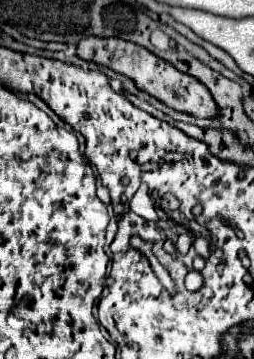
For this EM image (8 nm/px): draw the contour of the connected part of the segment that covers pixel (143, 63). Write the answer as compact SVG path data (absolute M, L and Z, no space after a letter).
M86 37L78 43L78 57L86 59L86 61L94 61L98 65L110 67L116 73L126 75L128 79L132 79L136 83L138 89L146 91L148 95L156 97L158 101L162 101L164 105L188 113L188 115L196 115L196 117L204 117L204 119L212 119L216 117L216 101L212 99L212 95L208 95L206 87L198 81L192 79L180 71L176 71L176 67L172 67L168 61L156 57L154 53L150 53L148 49L120 39L120 37Z

